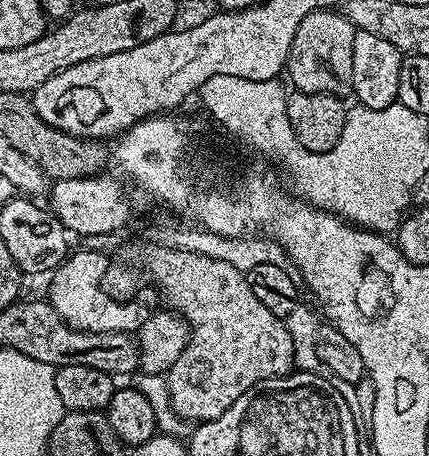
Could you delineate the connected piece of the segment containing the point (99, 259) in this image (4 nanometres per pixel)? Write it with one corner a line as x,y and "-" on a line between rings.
72,251
54,272
50,273
51,296
49,302
53,310
67,323
70,328
82,332
125,332
138,333
143,327
145,312
135,302
120,302
103,288
103,275
107,269
108,257
99,252

